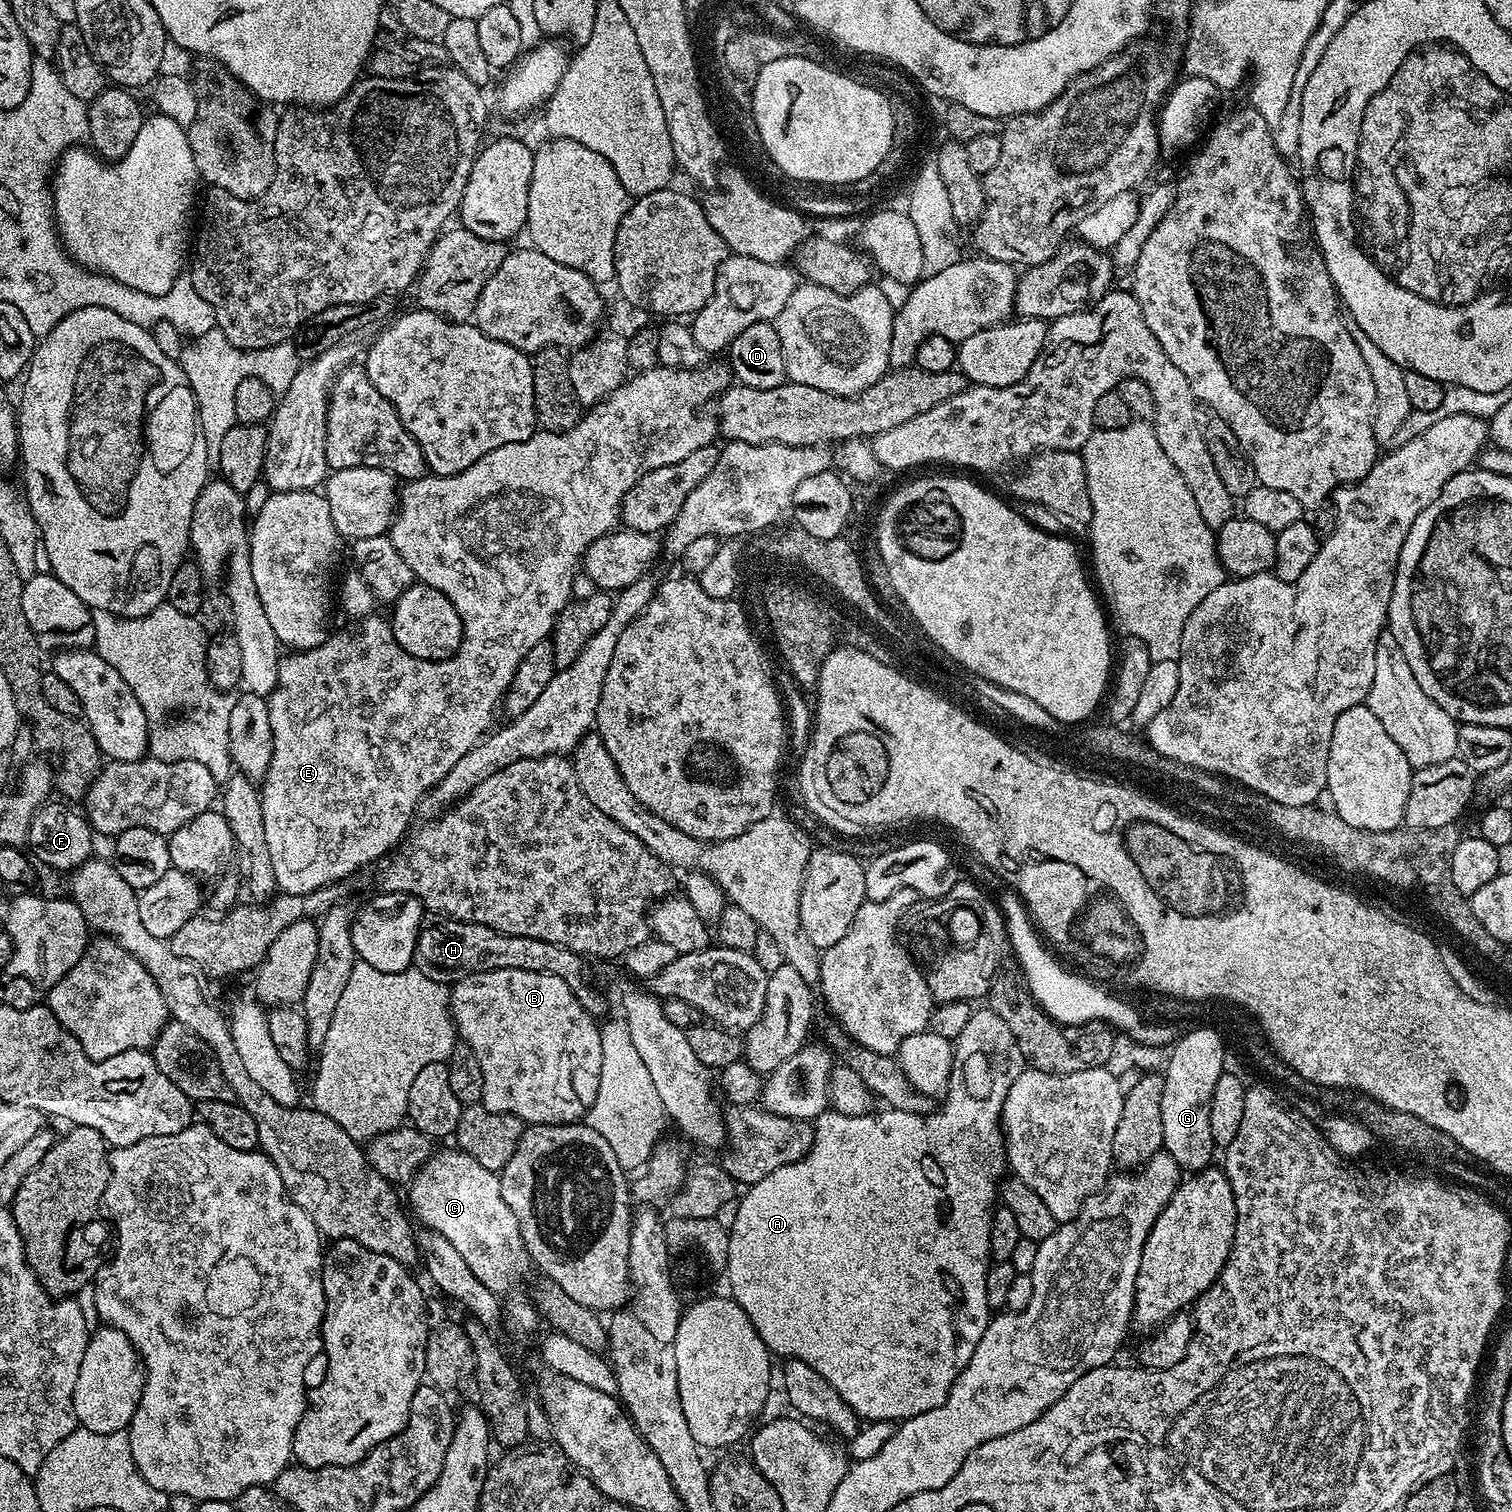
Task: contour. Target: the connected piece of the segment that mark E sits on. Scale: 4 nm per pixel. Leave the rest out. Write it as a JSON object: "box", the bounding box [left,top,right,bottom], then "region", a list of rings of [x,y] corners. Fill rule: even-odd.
{"box":[259,362,730,894],"region":[[[708,362],[703,367],[693,369],[655,366],[644,371],[637,371],[634,375],[636,376],[630,377],[625,384],[618,385],[605,400],[603,397],[595,406],[589,407],[581,415],[579,422],[570,430],[565,432],[537,431],[529,440],[498,446],[494,450],[490,450],[490,454],[486,454],[481,460],[474,462],[458,474],[453,476],[425,474],[420,479],[411,481],[405,487],[408,489],[404,492],[404,509],[401,512],[399,509],[398,515],[390,525],[390,539],[392,545],[398,550],[398,554],[402,554],[402,558],[406,558],[406,562],[412,568],[413,577],[422,578],[423,583],[436,588],[442,594],[446,594],[450,598],[454,610],[458,610],[464,623],[464,641],[450,659],[427,660],[425,664],[416,664],[418,658],[413,658],[413,660],[408,660],[408,664],[396,664],[396,656],[388,656],[388,648],[384,648],[384,644],[372,644],[372,636],[360,636],[360,640],[356,640],[352,634],[329,635],[318,646],[289,651],[281,659],[278,666],[278,684],[271,696],[267,697],[268,709],[270,710],[270,730],[274,734],[274,750],[270,758],[270,766],[262,781],[262,791],[259,793],[266,830],[266,843],[270,848],[270,859],[273,862],[274,874],[276,875],[276,887],[280,892],[310,894],[310,890],[318,890],[327,884],[355,877],[355,872],[363,864],[368,864],[371,860],[376,859],[379,861],[393,851],[394,845],[397,845],[405,833],[409,831],[408,822],[412,815],[414,817],[417,815],[420,799],[427,796],[436,787],[438,781],[446,778],[446,774],[452,769],[454,762],[458,762],[458,758],[465,756],[475,744],[480,743],[485,733],[493,727],[492,715],[495,714],[496,708],[498,712],[501,707],[504,693],[508,691],[510,682],[514,678],[514,670],[518,670],[518,662],[522,662],[526,650],[530,650],[530,646],[538,646],[538,642],[549,639],[552,629],[556,626],[557,616],[574,596],[572,583],[576,580],[576,572],[578,576],[582,568],[582,558],[574,558],[574,556],[583,557],[589,544],[617,527],[620,520],[620,504],[624,500],[624,495],[632,489],[634,482],[642,473],[658,470],[658,466],[682,462],[682,458],[686,458],[686,454],[694,454],[694,450],[711,444],[717,439],[715,437],[718,436],[717,417],[715,415],[703,416],[702,413],[696,412],[696,408],[702,407],[707,400],[713,399],[712,401],[715,401],[721,393],[730,387],[730,368],[727,363],[711,364]],[[502,487],[532,488],[533,491],[537,491],[543,496],[554,498],[562,510],[560,522],[571,546],[570,551],[566,552],[562,558],[556,558],[558,554],[552,554],[552,558],[548,558],[548,560],[544,558],[544,562],[538,566],[536,578],[532,578],[528,592],[518,596],[518,598],[510,598],[506,594],[506,590],[502,590],[502,586],[496,584],[498,576],[494,572],[486,572],[486,568],[480,568],[480,564],[488,564],[488,544],[496,544],[496,540],[500,540],[500,504],[504,504],[504,500],[496,500],[495,490]]]}

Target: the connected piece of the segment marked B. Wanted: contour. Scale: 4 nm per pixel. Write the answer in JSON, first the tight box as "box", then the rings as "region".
{"box":[450,970,602,1125],"region":[[[490,970],[470,974],[450,988],[452,1023],[459,1039],[474,1050],[482,1066],[484,1107],[514,1114],[525,1125],[574,1124],[585,1119],[598,1094],[602,1074],[601,1025],[580,1005],[562,978],[530,970]]]}

